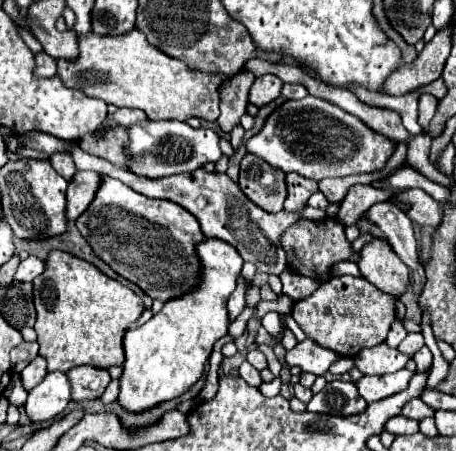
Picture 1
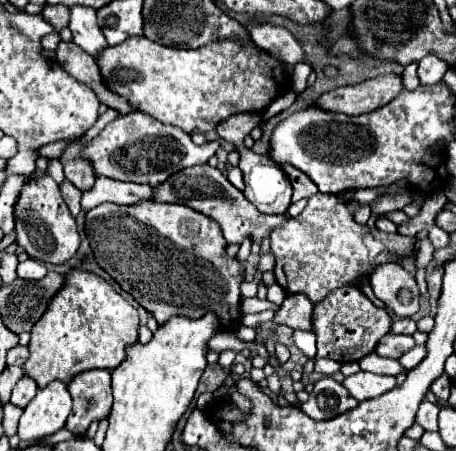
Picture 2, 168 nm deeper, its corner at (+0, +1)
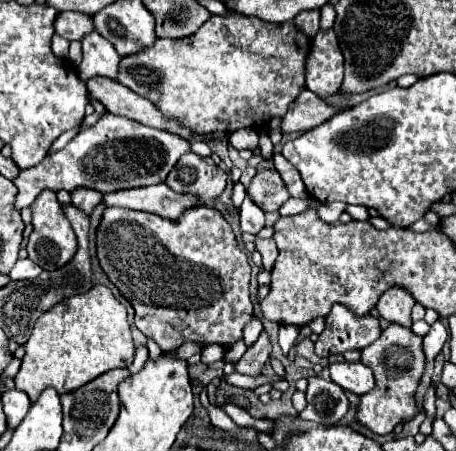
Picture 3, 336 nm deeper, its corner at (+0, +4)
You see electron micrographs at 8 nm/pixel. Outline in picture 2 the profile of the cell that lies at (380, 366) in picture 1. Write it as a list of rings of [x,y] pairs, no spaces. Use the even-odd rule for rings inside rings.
[[[415,346],[413,350],[409,350],[407,354],[403,354],[403,356],[399,358],[399,364],[401,364],[405,370],[411,370],[411,368],[415,368],[415,366],[421,362],[423,356],[425,356],[425,346]]]

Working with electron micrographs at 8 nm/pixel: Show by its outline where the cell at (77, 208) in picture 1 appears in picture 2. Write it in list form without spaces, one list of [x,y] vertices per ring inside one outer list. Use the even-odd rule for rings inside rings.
[[[97,176],[91,190],[85,190],[81,194],[81,208],[87,212],[103,202],[115,202],[115,204],[135,204],[137,200],[151,198],[151,188],[133,184],[133,182],[121,182],[107,176]]]

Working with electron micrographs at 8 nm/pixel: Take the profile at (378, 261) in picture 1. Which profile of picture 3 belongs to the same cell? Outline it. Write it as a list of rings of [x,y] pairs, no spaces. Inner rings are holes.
[[[389,287],[377,303],[377,311],[379,317],[389,321],[389,323],[397,323],[403,327],[411,327],[411,309],[413,309],[415,301],[409,293],[405,293],[405,289],[401,287]]]

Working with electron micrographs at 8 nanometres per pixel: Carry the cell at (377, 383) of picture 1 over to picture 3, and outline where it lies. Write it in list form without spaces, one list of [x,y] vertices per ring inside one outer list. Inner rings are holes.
[[[351,361],[331,363],[329,371],[331,371],[331,379],[339,387],[343,387],[345,391],[351,391],[355,395],[367,393],[375,385],[373,371],[363,363],[351,363]]]

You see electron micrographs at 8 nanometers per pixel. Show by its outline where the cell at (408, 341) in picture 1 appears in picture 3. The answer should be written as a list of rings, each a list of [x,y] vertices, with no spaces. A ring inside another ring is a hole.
[[[389,325],[387,329],[383,329],[377,341],[361,349],[361,363],[373,369],[375,387],[359,397],[355,415],[357,423],[377,435],[389,435],[399,423],[409,423],[419,413],[415,391],[425,373],[425,355],[421,341],[423,339],[411,329],[401,325]]]

